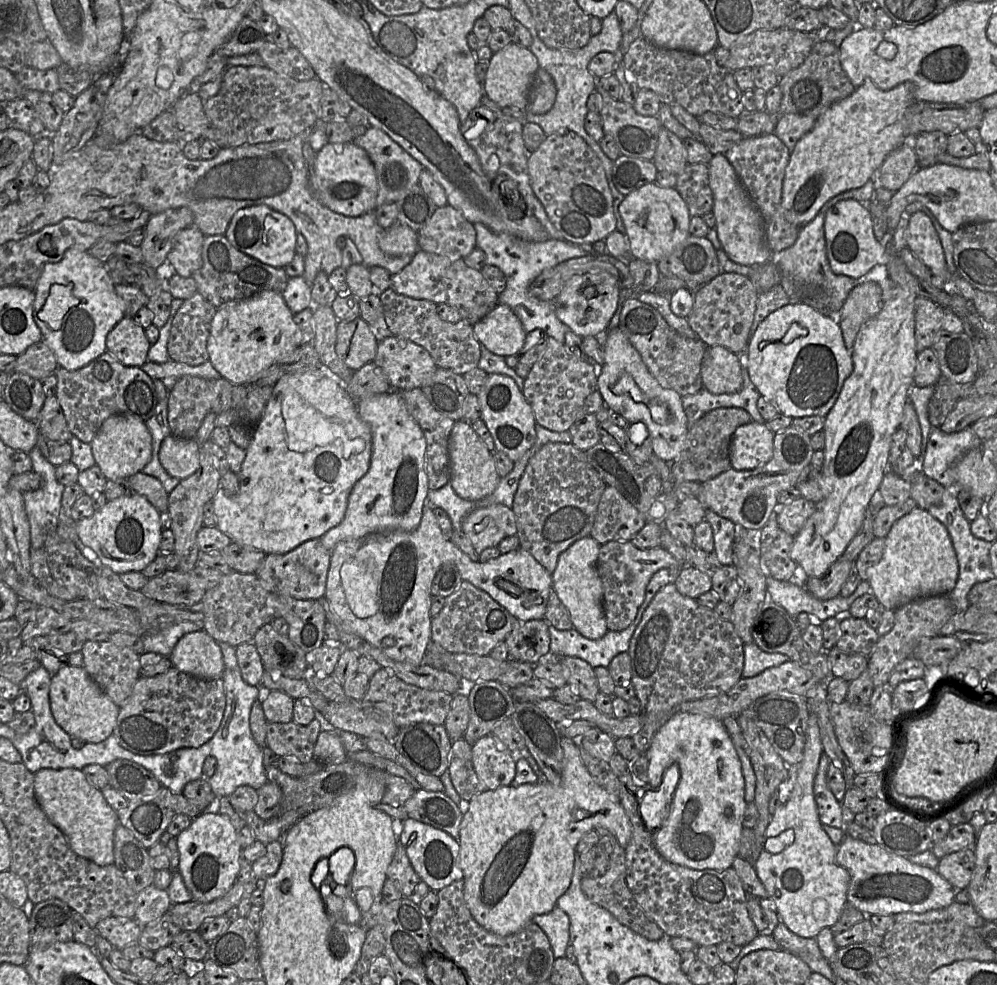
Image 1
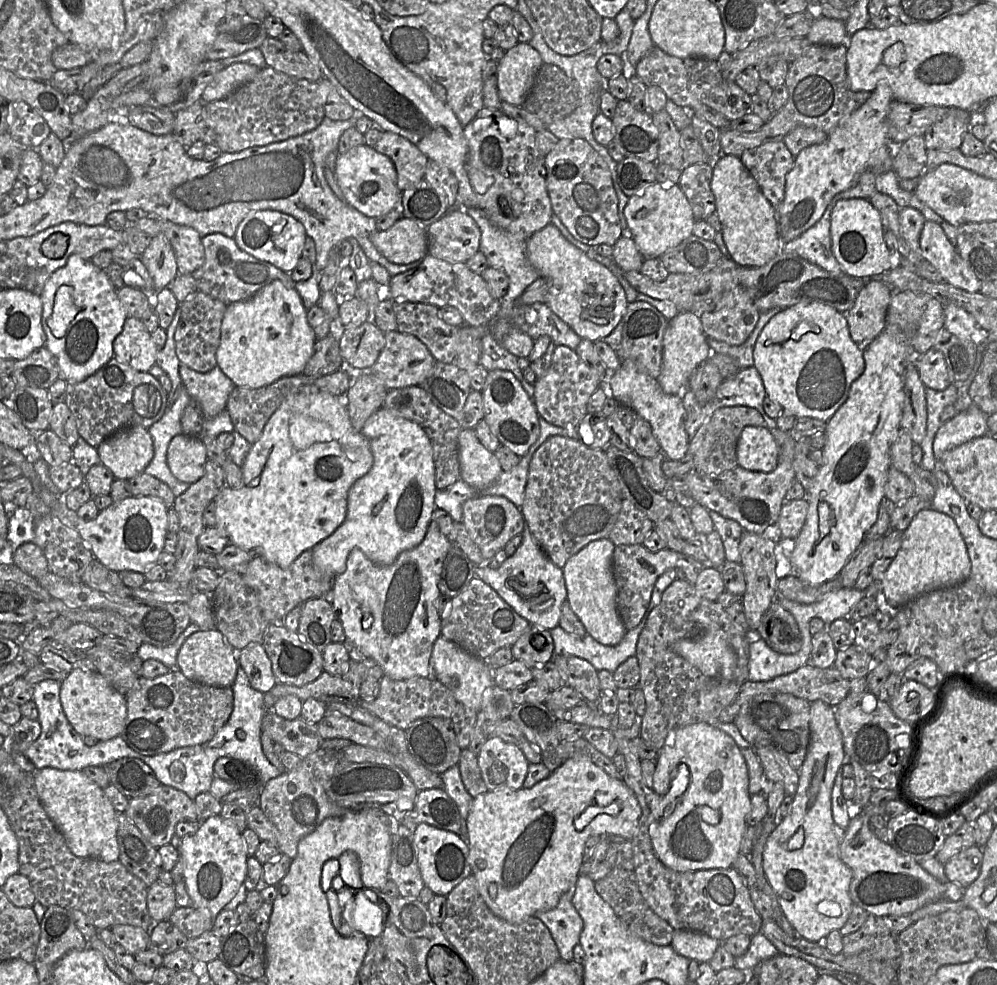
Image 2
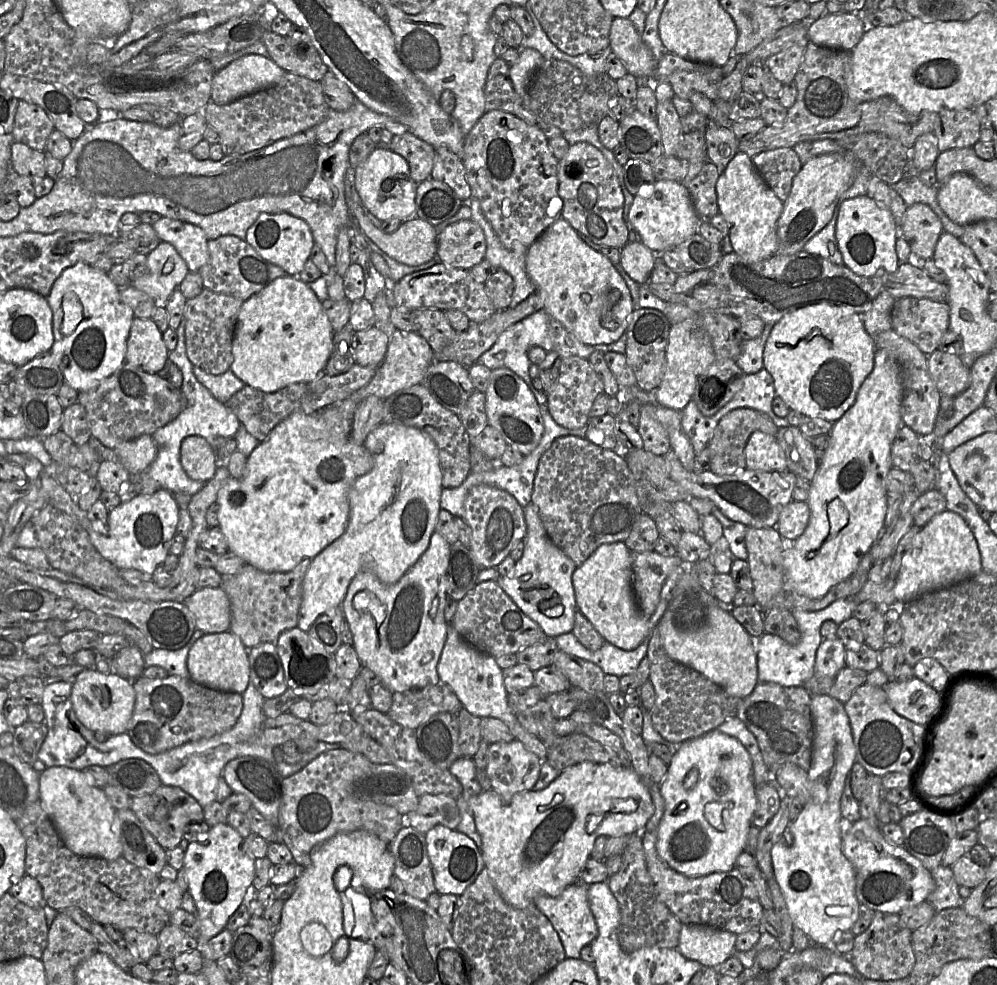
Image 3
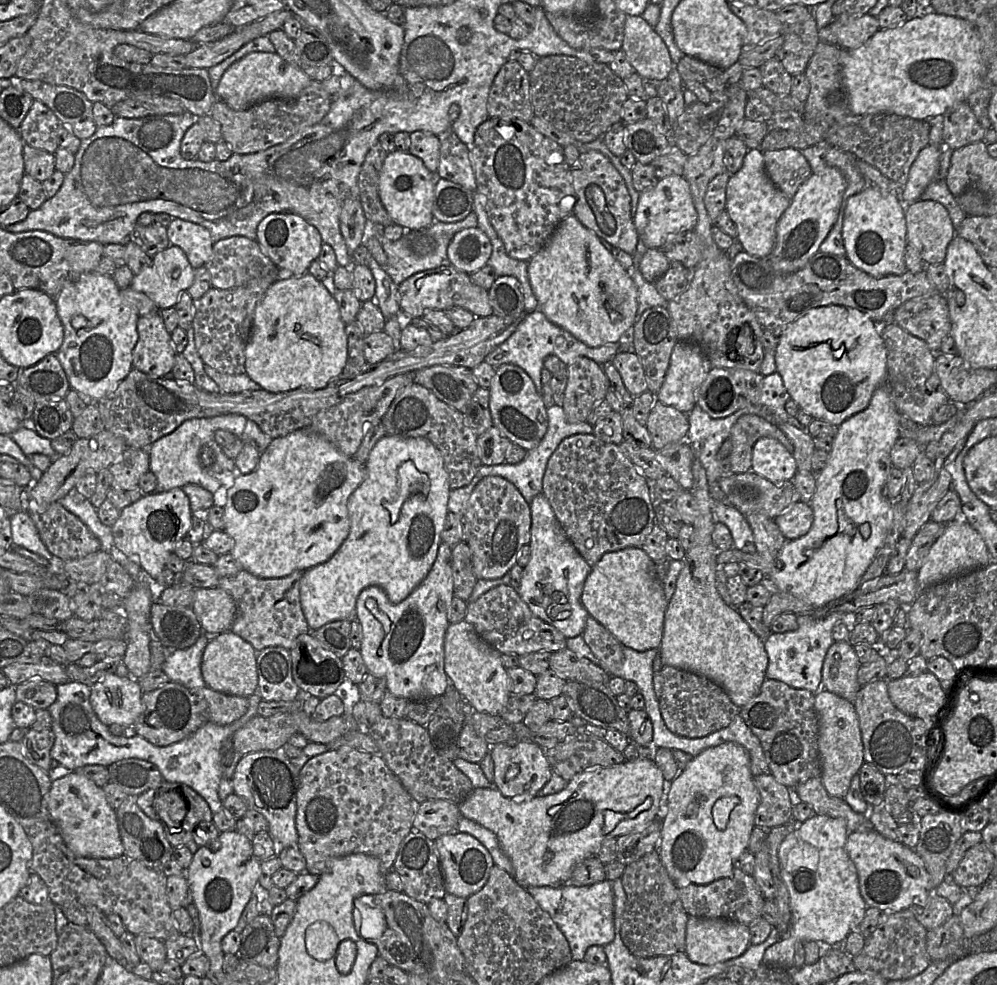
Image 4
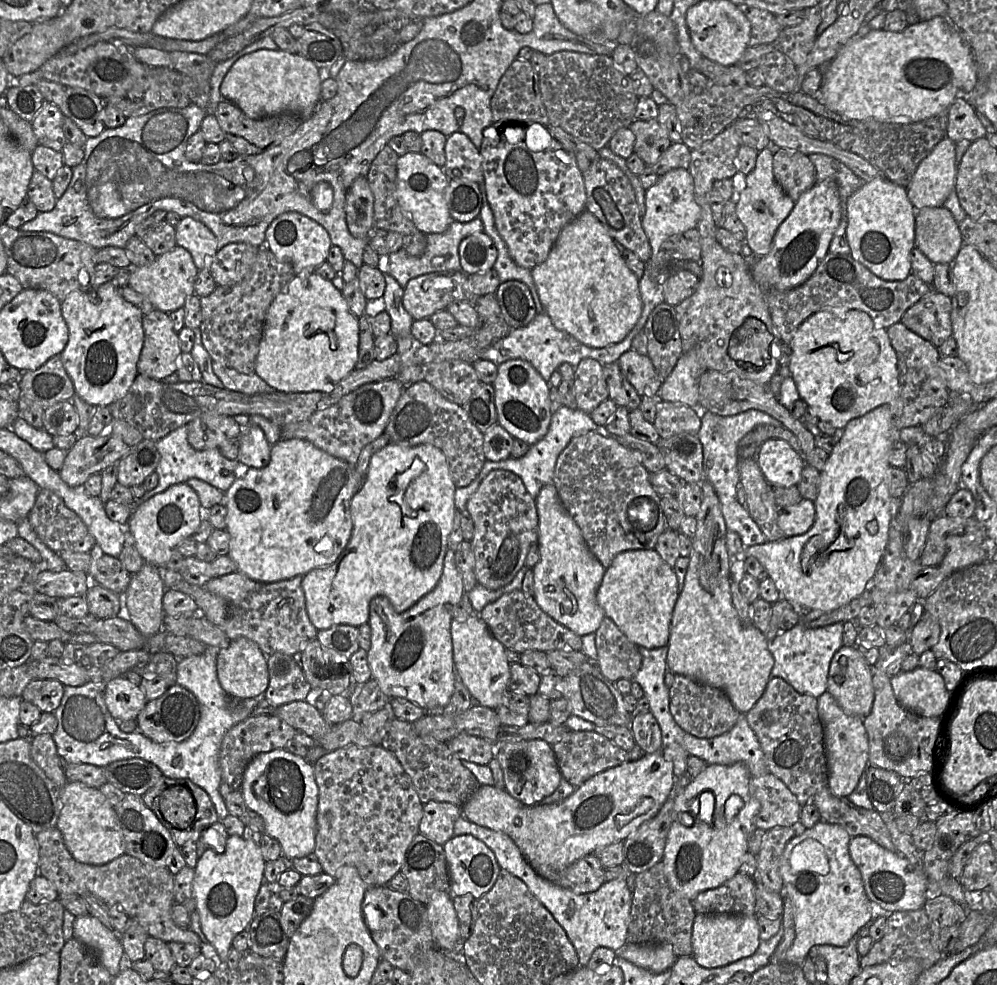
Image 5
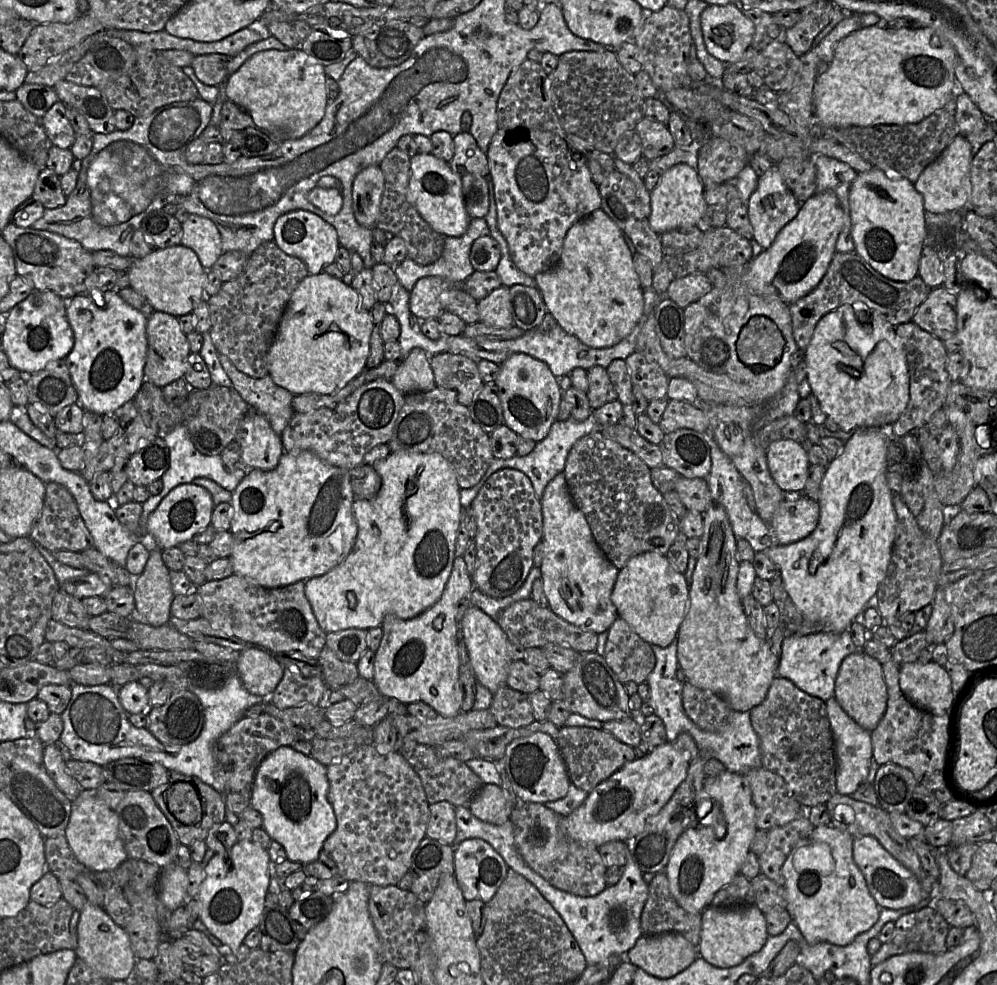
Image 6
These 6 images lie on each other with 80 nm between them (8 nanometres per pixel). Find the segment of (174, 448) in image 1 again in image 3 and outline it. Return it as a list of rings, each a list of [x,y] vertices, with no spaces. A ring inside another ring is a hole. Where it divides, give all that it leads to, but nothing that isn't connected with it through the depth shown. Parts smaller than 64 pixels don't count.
[[[188,436],[182,441],[180,462],[189,478],[203,483],[212,479],[217,469],[212,447],[200,436]]]

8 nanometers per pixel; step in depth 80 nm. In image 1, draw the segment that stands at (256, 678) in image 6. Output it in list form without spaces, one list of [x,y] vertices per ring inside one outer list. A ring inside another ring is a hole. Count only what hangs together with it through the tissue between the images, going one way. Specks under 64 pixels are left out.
[[[204,630],[183,636],[169,658],[172,667],[198,678],[220,679],[224,671],[219,643]]]

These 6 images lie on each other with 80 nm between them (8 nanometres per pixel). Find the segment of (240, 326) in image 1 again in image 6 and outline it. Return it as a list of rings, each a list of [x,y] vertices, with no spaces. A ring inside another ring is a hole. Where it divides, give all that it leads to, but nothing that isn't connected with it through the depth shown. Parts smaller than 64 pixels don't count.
[[[328,274],[308,275],[294,290],[281,318],[275,339],[268,351],[268,375],[278,386],[294,395],[333,394],[366,368],[370,338],[374,328],[371,311],[361,306],[359,294],[342,280]]]

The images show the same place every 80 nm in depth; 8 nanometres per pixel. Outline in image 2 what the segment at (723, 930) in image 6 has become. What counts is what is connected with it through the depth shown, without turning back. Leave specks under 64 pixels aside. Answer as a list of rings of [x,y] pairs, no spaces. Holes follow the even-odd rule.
[[[675,931],[672,948],[681,956],[699,963],[708,963],[722,942],[706,934],[689,931]]]

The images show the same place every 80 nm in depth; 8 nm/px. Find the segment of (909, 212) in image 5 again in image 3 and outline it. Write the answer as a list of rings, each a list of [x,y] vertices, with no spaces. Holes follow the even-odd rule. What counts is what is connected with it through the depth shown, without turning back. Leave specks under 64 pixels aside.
[[[868,195],[845,199],[838,207],[835,235],[843,265],[855,274],[866,277],[896,271],[901,264],[896,241],[901,235],[892,213]]]

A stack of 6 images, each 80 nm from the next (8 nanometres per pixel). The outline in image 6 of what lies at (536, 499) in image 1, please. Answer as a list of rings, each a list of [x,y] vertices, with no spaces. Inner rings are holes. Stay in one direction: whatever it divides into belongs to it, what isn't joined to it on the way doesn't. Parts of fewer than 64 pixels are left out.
[[[593,432],[571,448],[563,470],[570,495],[584,513],[593,537],[607,559],[622,569],[630,558],[655,552],[665,555],[681,536],[680,520],[653,485],[651,470],[633,452]]]

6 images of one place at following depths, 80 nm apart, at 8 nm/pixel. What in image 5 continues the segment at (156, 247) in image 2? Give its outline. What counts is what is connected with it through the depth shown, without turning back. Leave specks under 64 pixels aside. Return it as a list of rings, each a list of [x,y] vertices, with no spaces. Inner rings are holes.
[[[176,245],[170,251],[156,256],[152,263],[133,268],[129,286],[144,295],[156,310],[170,313],[183,308],[186,298],[194,295],[194,281],[198,271],[191,254]]]

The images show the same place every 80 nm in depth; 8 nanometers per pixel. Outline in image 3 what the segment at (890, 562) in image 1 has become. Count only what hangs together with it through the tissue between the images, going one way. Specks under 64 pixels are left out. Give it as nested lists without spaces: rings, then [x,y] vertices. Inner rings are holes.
[[[945,510],[933,516],[914,536],[911,548],[901,559],[894,594],[899,603],[909,603],[923,594],[963,582],[981,571],[981,555],[973,532],[960,515]]]

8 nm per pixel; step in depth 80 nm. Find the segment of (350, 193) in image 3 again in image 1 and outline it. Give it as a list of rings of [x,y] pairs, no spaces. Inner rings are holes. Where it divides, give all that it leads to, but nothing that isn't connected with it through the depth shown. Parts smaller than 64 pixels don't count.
[[[396,222],[381,234],[379,247],[391,256],[413,256],[420,249],[418,233],[409,226]]]

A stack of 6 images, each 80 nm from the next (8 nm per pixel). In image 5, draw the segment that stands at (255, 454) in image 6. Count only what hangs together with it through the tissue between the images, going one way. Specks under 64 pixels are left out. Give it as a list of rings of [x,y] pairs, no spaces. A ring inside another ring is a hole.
[[[256,425],[243,427],[239,441],[237,461],[249,468],[262,468],[269,463],[272,445],[267,441],[260,427]]]

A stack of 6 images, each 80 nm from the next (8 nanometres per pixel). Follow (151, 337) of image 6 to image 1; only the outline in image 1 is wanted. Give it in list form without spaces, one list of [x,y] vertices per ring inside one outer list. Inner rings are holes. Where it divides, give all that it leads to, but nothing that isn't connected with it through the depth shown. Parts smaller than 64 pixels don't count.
[[[131,317],[121,319],[106,337],[106,352],[128,367],[141,368],[148,361],[150,347],[145,329]]]

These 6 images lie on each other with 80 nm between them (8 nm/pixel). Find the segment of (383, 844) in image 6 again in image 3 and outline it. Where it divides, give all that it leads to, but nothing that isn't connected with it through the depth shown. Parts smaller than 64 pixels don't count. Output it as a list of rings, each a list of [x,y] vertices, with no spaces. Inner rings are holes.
[[[339,748],[319,754],[301,770],[284,778],[277,840],[288,847],[295,864],[306,868],[313,850],[339,833],[366,831],[388,845],[395,839],[404,826],[404,816],[394,807],[358,797],[358,781],[372,764],[360,753]]]

